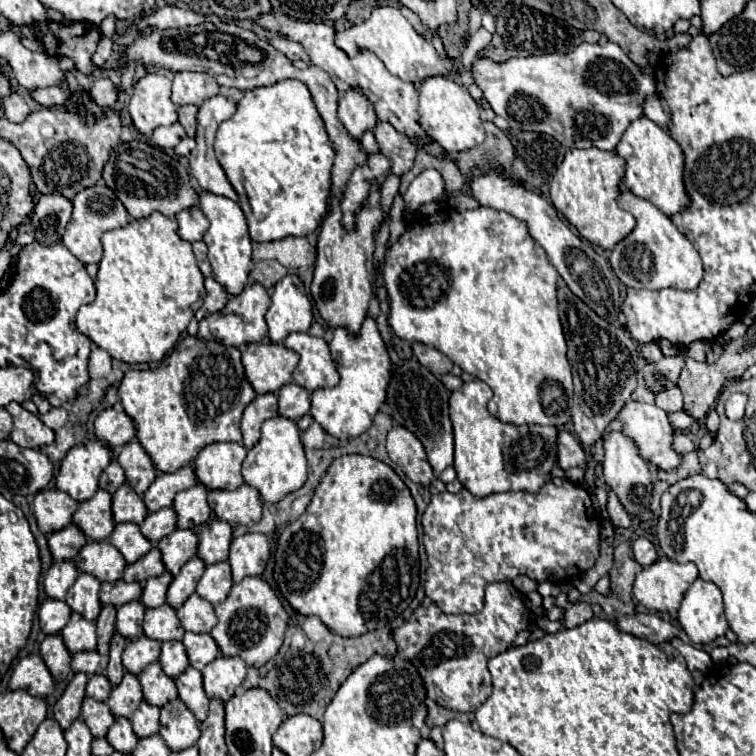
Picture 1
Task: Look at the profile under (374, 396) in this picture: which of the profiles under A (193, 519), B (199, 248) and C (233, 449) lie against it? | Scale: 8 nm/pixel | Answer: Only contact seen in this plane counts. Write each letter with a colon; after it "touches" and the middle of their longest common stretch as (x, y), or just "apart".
A: apart
B: apart
C: apart

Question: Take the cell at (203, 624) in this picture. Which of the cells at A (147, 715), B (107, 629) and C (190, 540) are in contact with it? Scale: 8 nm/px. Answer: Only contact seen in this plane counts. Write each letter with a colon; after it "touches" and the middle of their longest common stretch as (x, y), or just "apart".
A: apart
B: apart
C: apart

